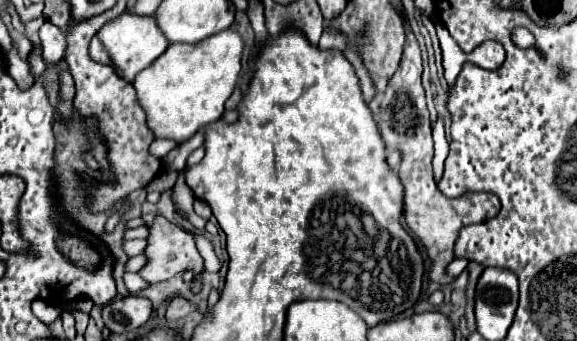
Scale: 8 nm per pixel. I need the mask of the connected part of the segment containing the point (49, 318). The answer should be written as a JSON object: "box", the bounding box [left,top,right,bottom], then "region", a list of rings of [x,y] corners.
{"box":[32,299,62,323],"region":[[[36,299],[36,301],[32,303],[32,311],[34,311],[34,315],[36,315],[40,321],[44,321],[44,323],[52,323],[52,321],[62,313],[60,307],[56,307],[56,305],[48,303],[48,301],[42,301],[42,299]]]}

